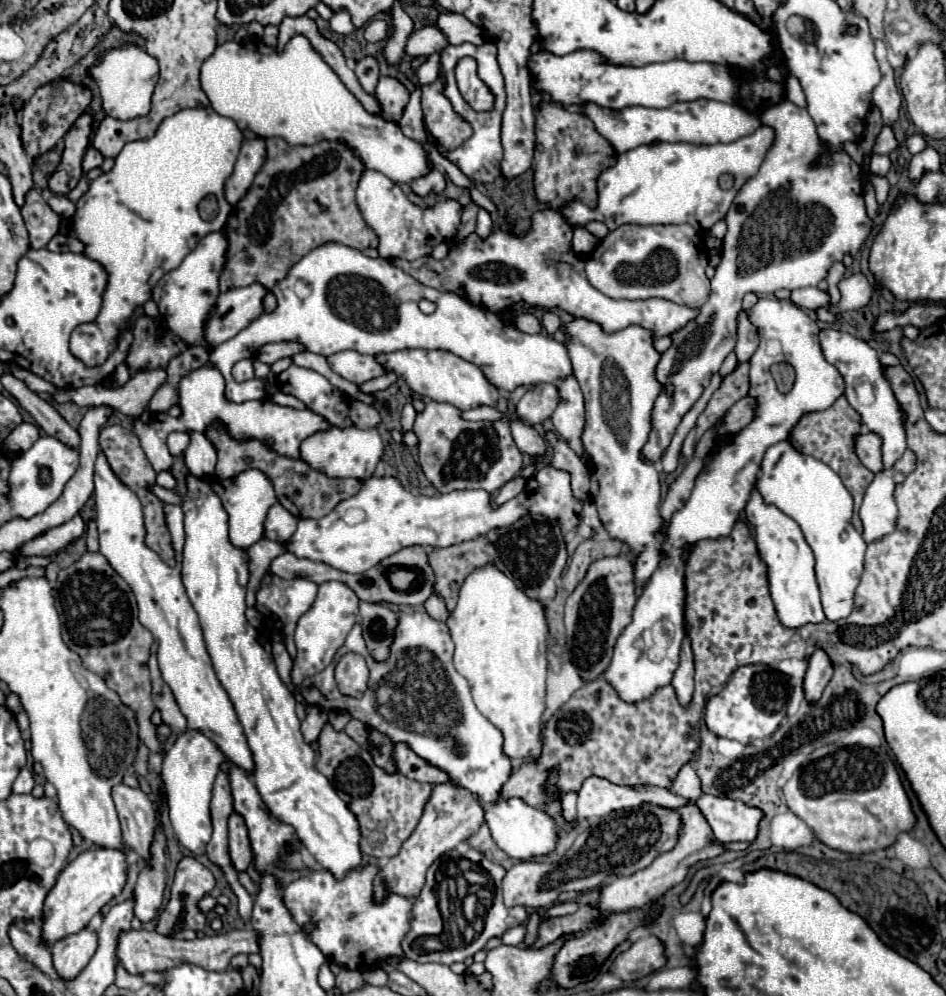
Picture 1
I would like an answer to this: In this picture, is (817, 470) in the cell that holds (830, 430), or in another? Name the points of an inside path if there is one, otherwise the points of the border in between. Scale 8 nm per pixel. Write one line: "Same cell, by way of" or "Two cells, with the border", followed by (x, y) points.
Two cells, with the border (787, 440), (799, 453), (810, 455), (819, 461), (823, 461), (823, 463), (826, 463), (839, 475), (843, 485), (853, 496), (854, 511)

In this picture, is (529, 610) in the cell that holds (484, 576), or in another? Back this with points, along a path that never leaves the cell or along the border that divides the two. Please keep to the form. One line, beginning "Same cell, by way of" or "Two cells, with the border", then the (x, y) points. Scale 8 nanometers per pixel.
Same cell, by way of (506, 594)

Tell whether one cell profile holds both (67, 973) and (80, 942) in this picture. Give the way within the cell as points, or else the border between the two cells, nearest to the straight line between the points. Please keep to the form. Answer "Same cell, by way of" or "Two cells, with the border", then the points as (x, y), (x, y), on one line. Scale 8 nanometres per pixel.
Same cell, by way of (71, 957)

